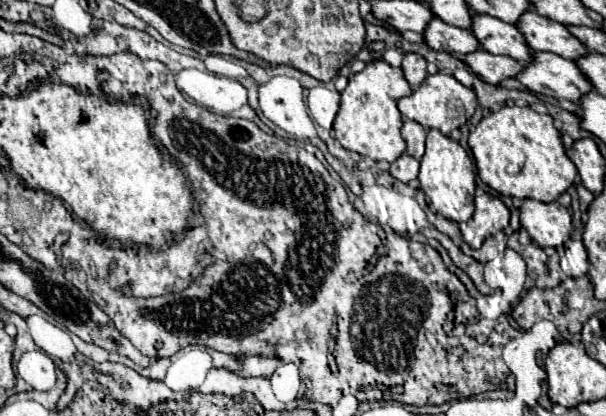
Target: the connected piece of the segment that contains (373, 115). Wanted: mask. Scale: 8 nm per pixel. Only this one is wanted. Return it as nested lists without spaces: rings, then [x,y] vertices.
[[[384,60],[368,62],[362,72],[350,76],[346,90],[342,92],[340,110],[334,120],[336,140],[346,150],[354,150],[374,162],[394,162],[406,150],[406,142],[400,134],[402,116],[396,102],[408,94],[412,94],[412,90],[400,68],[392,68]]]

